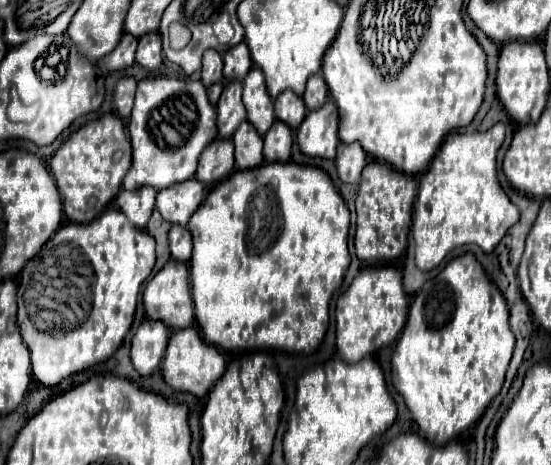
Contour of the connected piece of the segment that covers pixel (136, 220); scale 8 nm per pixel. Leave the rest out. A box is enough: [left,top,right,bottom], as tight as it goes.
[117,186,157,228]

